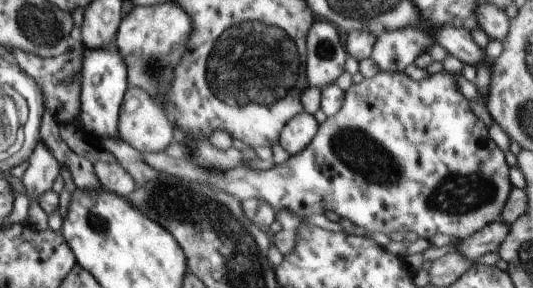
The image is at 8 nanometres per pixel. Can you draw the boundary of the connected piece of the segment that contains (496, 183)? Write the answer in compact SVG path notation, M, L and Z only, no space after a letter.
M381 70L373 77L364 78L361 83L353 84L344 91L345 97L343 97L343 105L339 109L339 113L328 117L323 123L319 124L313 141L301 153L289 156L287 161L267 170L255 170L239 166L227 169L227 171L217 171L217 169L201 167L199 163L195 163L191 159L175 158L164 152L142 153L143 161L158 173L213 185L213 187L232 195L239 202L244 202L249 198L260 199L265 203L270 203L275 211L289 211L289 213L293 213L297 217L302 217L303 221L306 221L312 215L335 211L341 218L350 219L351 223L357 225L357 227L363 227L369 233L385 233L385 235L389 236L390 233L397 233L397 231L403 234L407 233L407 231L415 231L419 238L426 240L433 239L437 233L449 235L453 240L465 239L491 225L491 223L500 220L512 190L512 183L510 180L510 167L505 161L503 151L489 137L488 127L476 116L469 100L457 89L455 77L455 74L444 70L441 73L431 74L427 79L417 81L411 79L405 72Z

